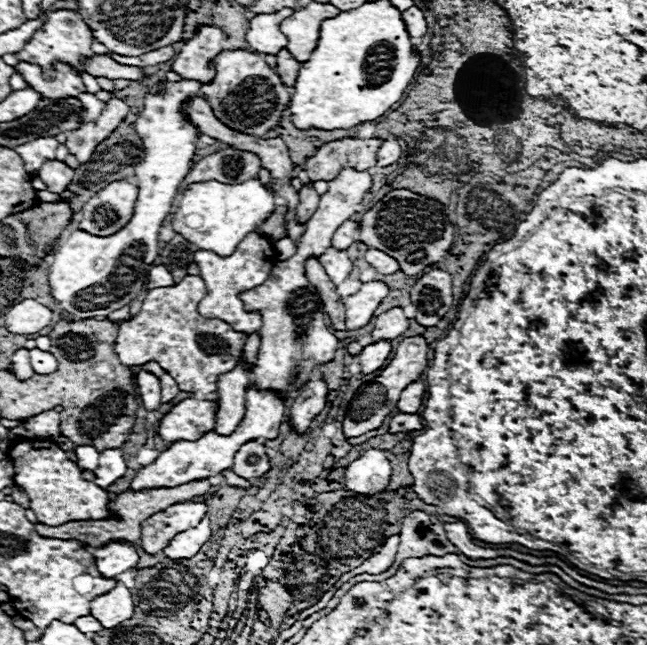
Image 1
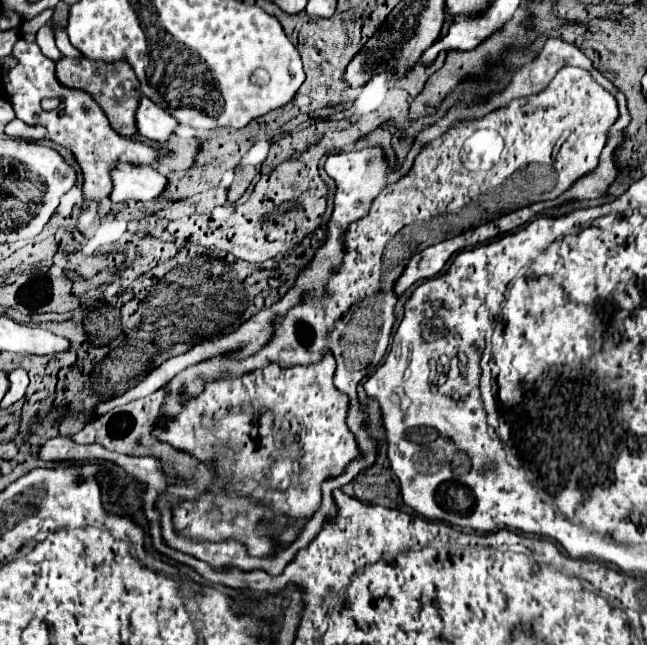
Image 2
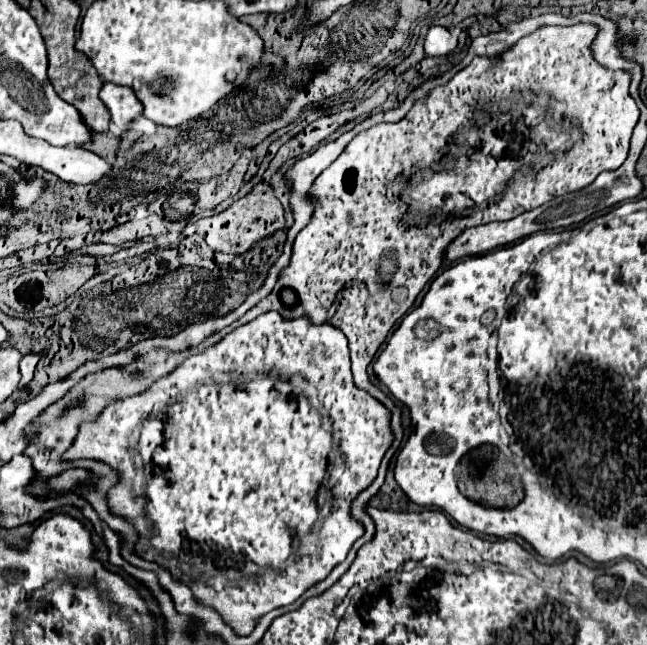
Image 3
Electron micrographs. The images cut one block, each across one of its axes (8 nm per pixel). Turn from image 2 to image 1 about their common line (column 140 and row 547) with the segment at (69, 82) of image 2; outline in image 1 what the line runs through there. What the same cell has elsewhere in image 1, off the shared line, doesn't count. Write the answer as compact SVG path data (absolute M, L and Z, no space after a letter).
M198 480L198 482L188 482L188 484L182 484L182 486L176 486L176 488L158 488L158 490L142 490L142 492L130 492L126 490L124 494L120 494L118 498L114 498L110 504L108 504L108 510L114 514L112 518L106 518L106 520L90 520L90 522L66 522L62 526L46 526L46 524L40 524L36 522L34 524L34 530L46 538L78 538L86 544L90 544L92 548L98 548L110 540L128 540L128 542L136 542L140 538L140 530L142 530L142 522L150 516L150 514L156 514L158 510L164 510L166 506L172 506L172 504L178 504L178 502L184 502L184 500L192 500L194 496L200 496L200 494L206 494L210 490L210 484L208 480Z

